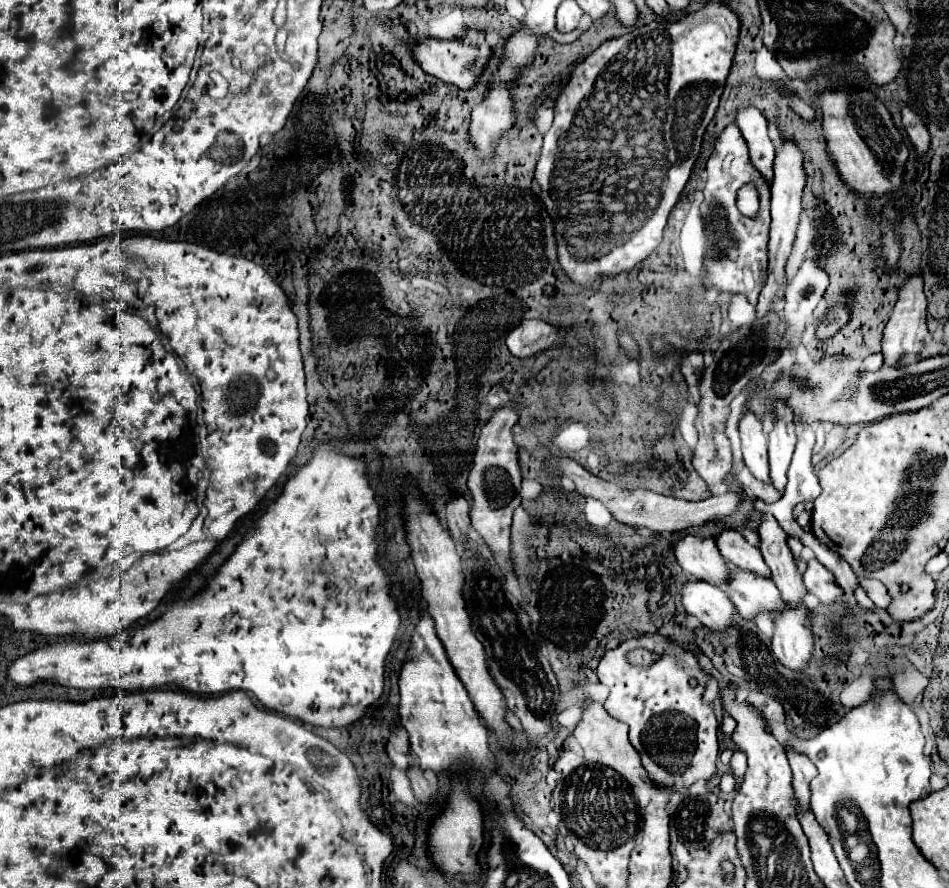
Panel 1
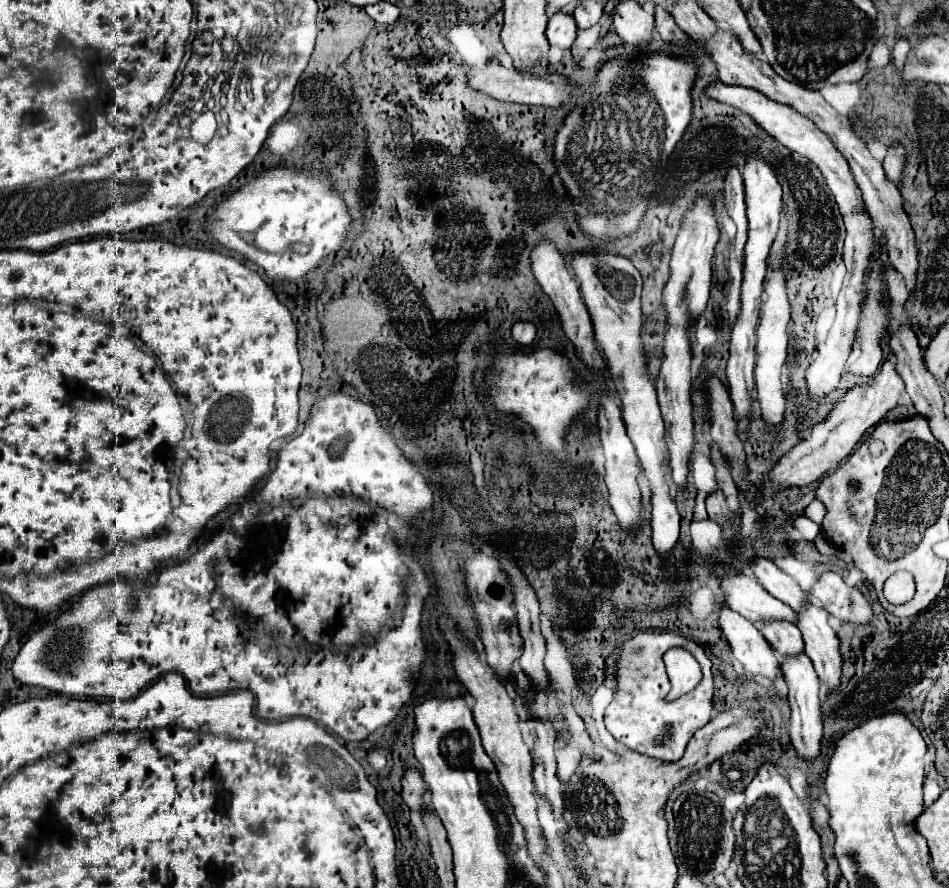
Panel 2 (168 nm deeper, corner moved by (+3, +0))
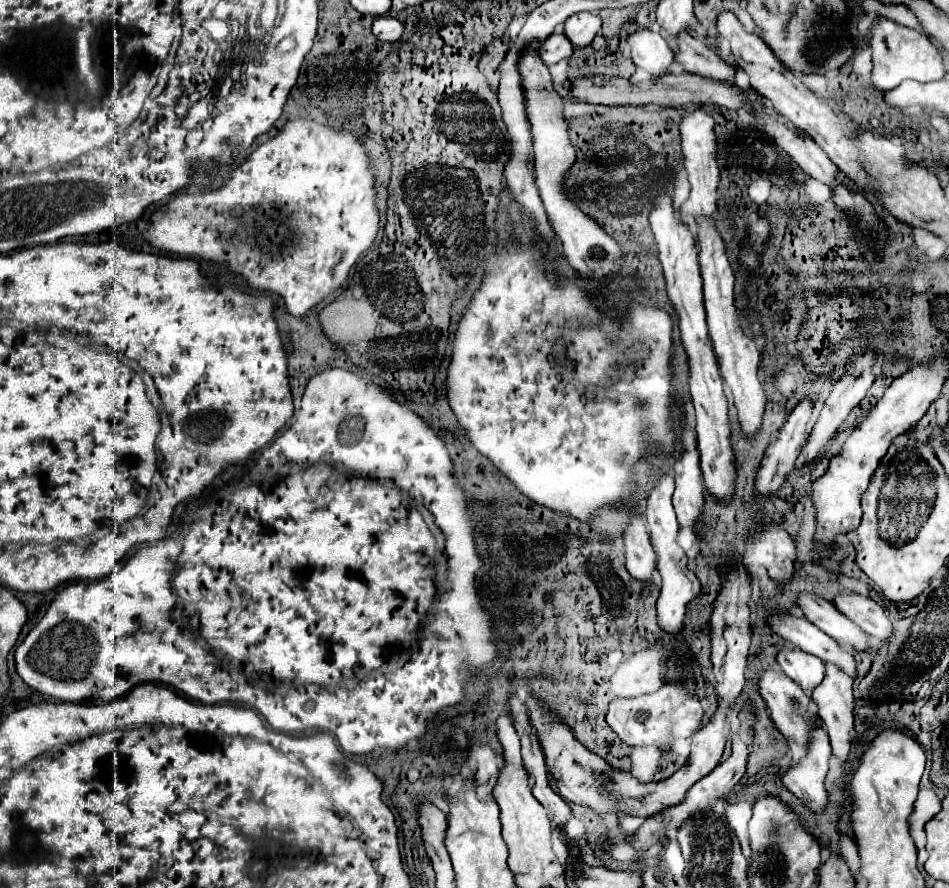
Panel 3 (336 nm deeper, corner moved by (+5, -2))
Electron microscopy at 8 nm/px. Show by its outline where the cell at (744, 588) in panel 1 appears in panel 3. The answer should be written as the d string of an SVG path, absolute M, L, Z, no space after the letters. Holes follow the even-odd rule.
M786 647L778 653L778 665L804 691L812 691L824 679L824 663L814 655L806 655L796 647Z

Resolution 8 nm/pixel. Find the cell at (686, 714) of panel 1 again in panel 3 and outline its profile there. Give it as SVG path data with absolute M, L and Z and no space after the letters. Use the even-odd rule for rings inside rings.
M682 681L664 683L656 693L612 701L606 721L624 743L634 747L656 745L660 751L666 751L672 747L674 739L690 737L700 729L702 705Z

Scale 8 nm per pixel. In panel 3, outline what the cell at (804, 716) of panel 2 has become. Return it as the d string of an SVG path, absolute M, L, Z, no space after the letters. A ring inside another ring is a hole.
M816 727L812 731L806 757L782 777L784 787L796 795L812 813L822 813L828 803L824 781L830 769L830 755L828 733L822 727Z

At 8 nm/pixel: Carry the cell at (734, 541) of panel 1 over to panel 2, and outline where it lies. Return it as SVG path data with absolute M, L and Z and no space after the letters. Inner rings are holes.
M752 559L750 569L756 575L756 579L760 581L760 585L770 595L774 595L782 603L790 605L792 609L800 611L800 607L804 605L804 601L810 599L808 593L802 591L798 587L798 583L790 575L786 575L784 571L780 571L770 559Z

